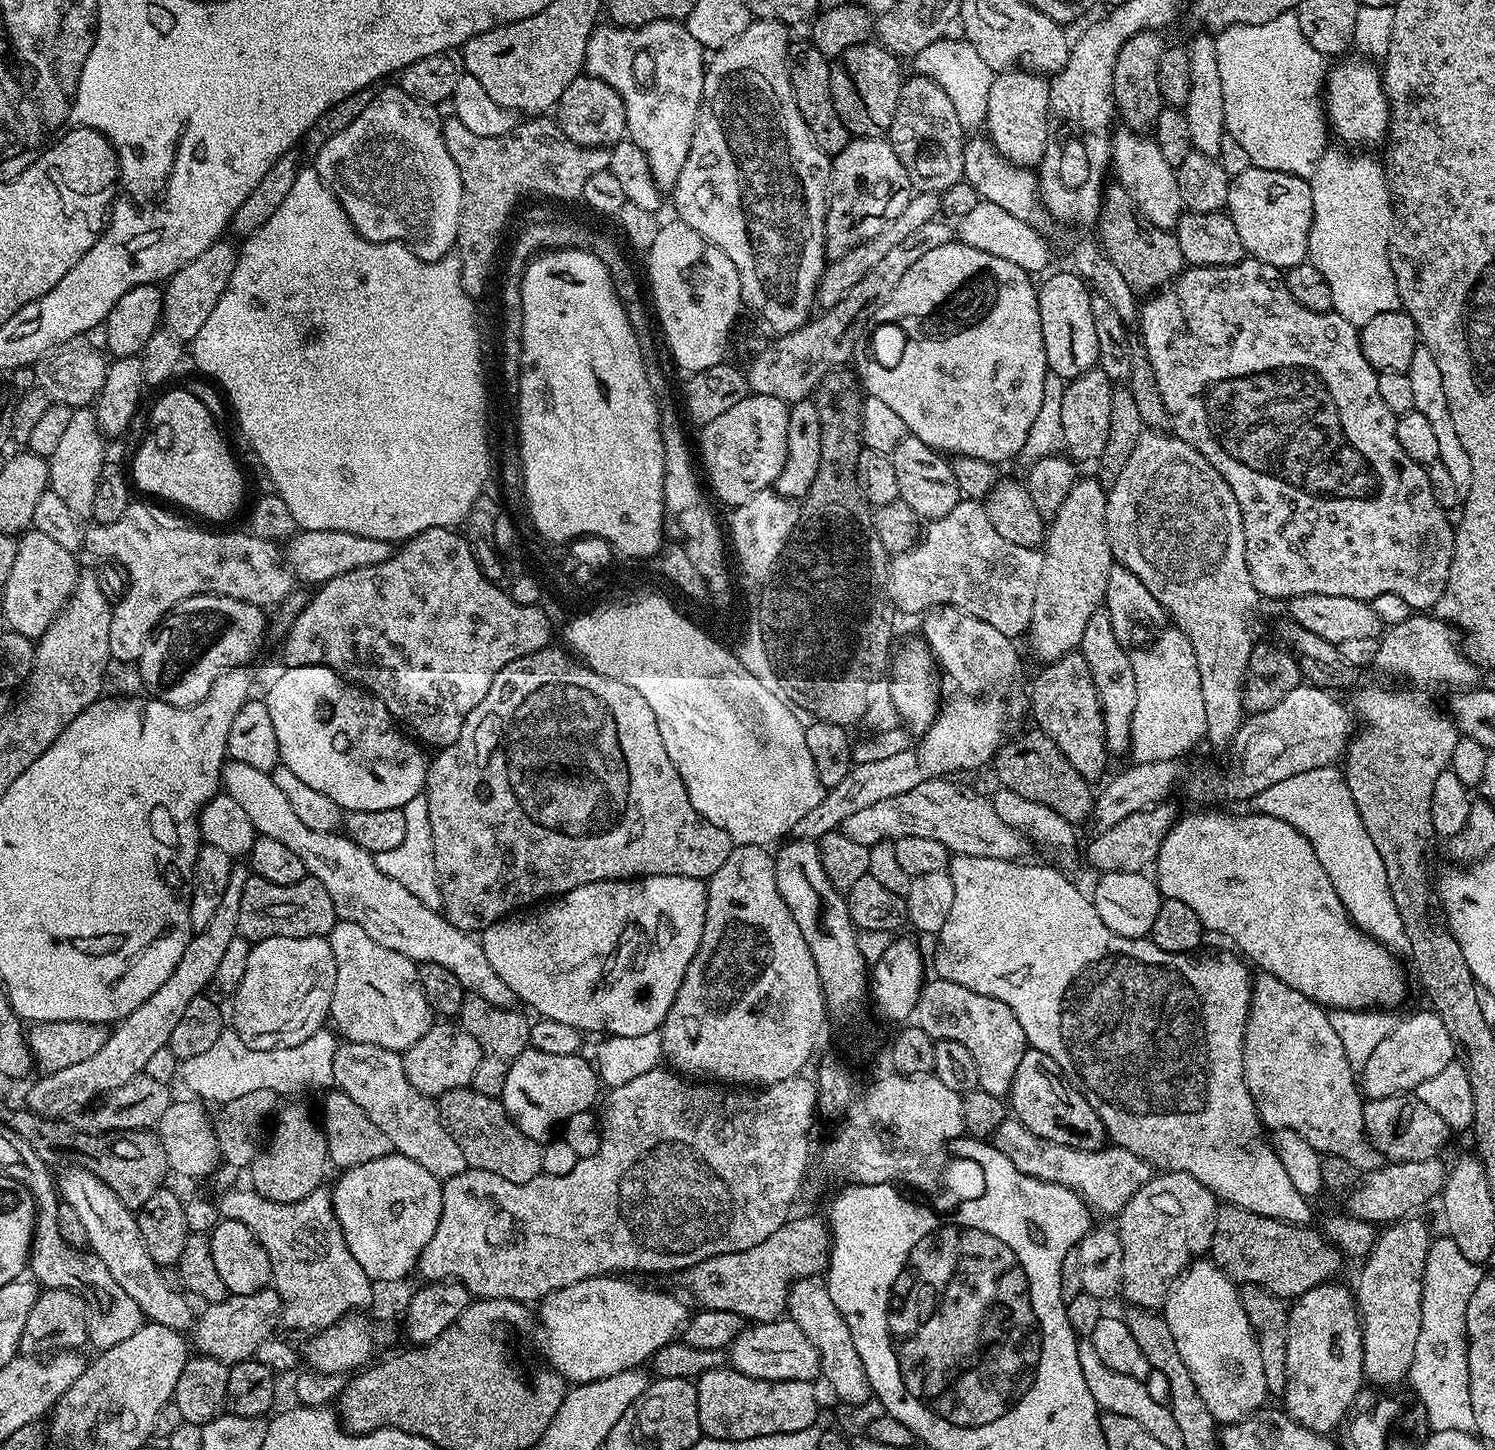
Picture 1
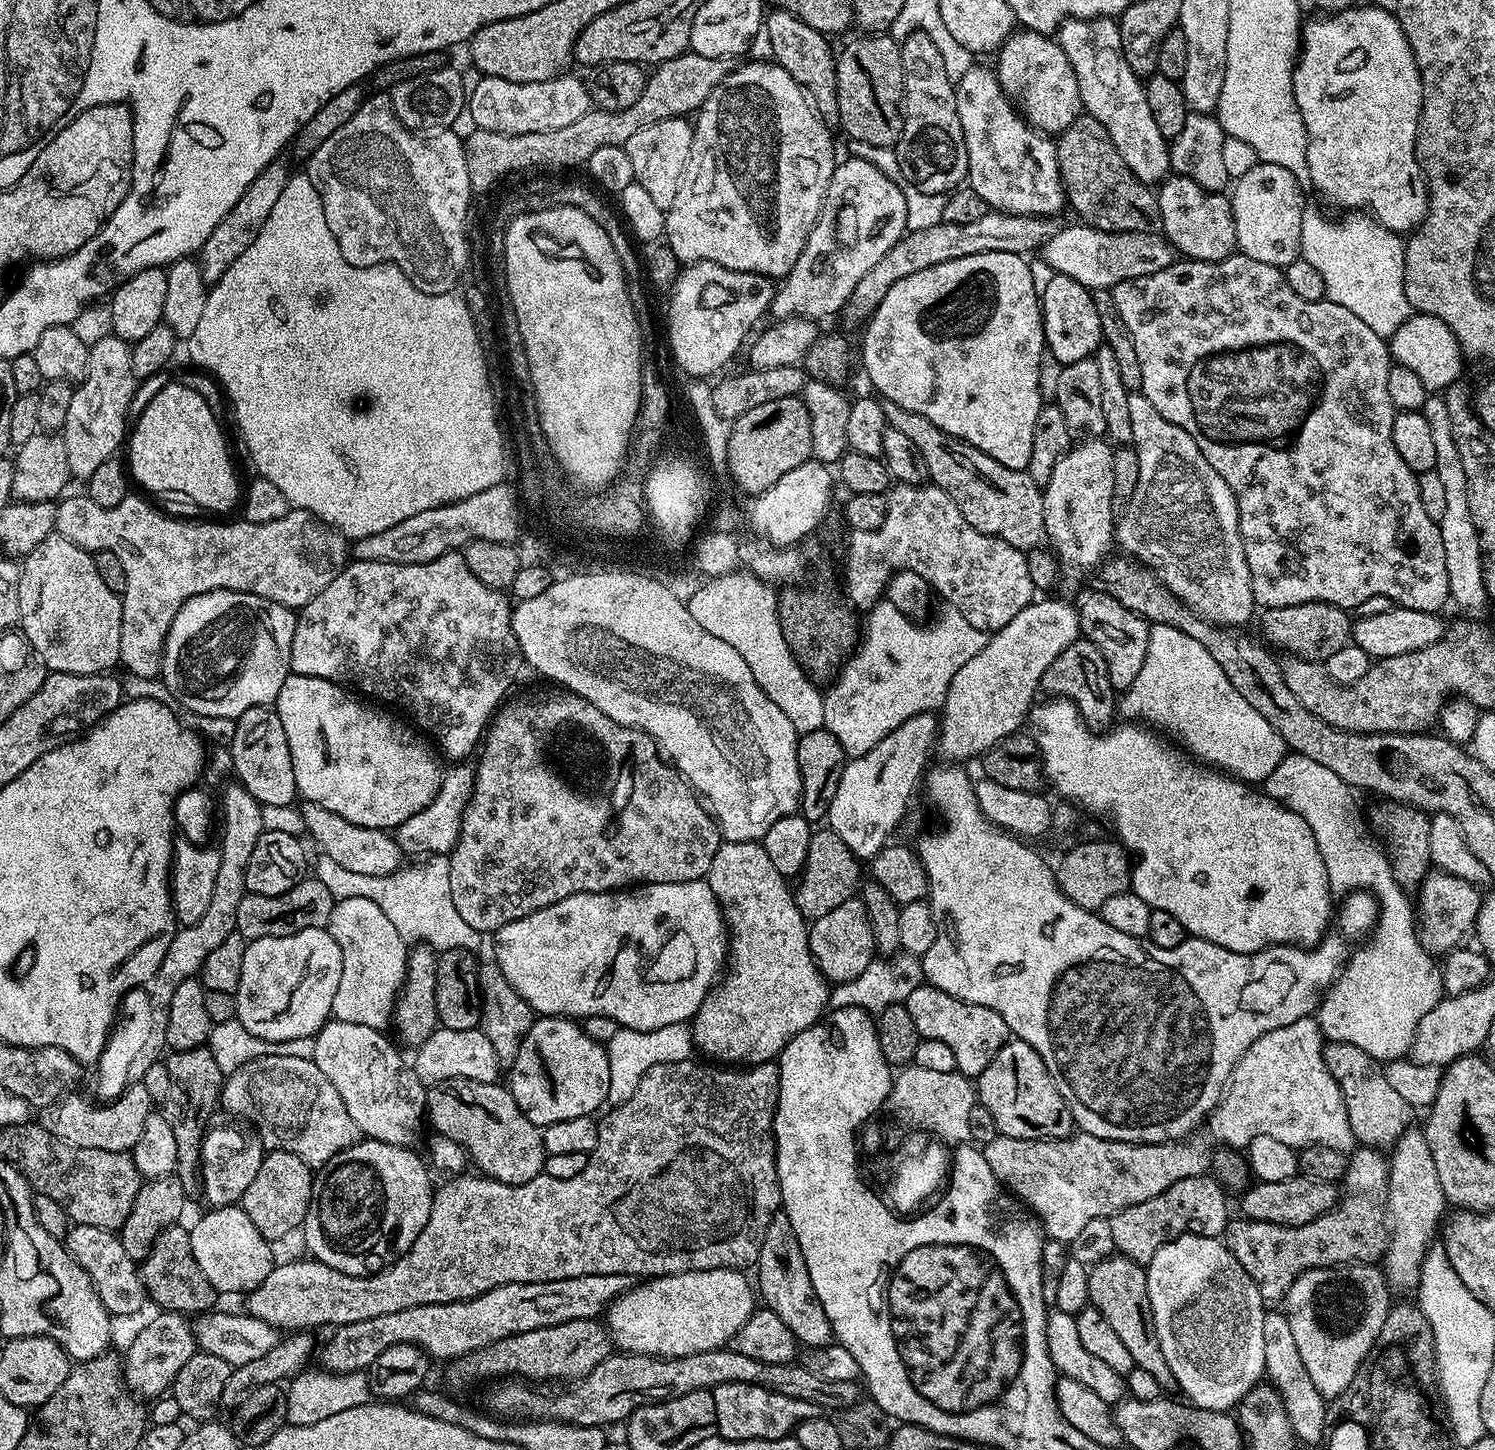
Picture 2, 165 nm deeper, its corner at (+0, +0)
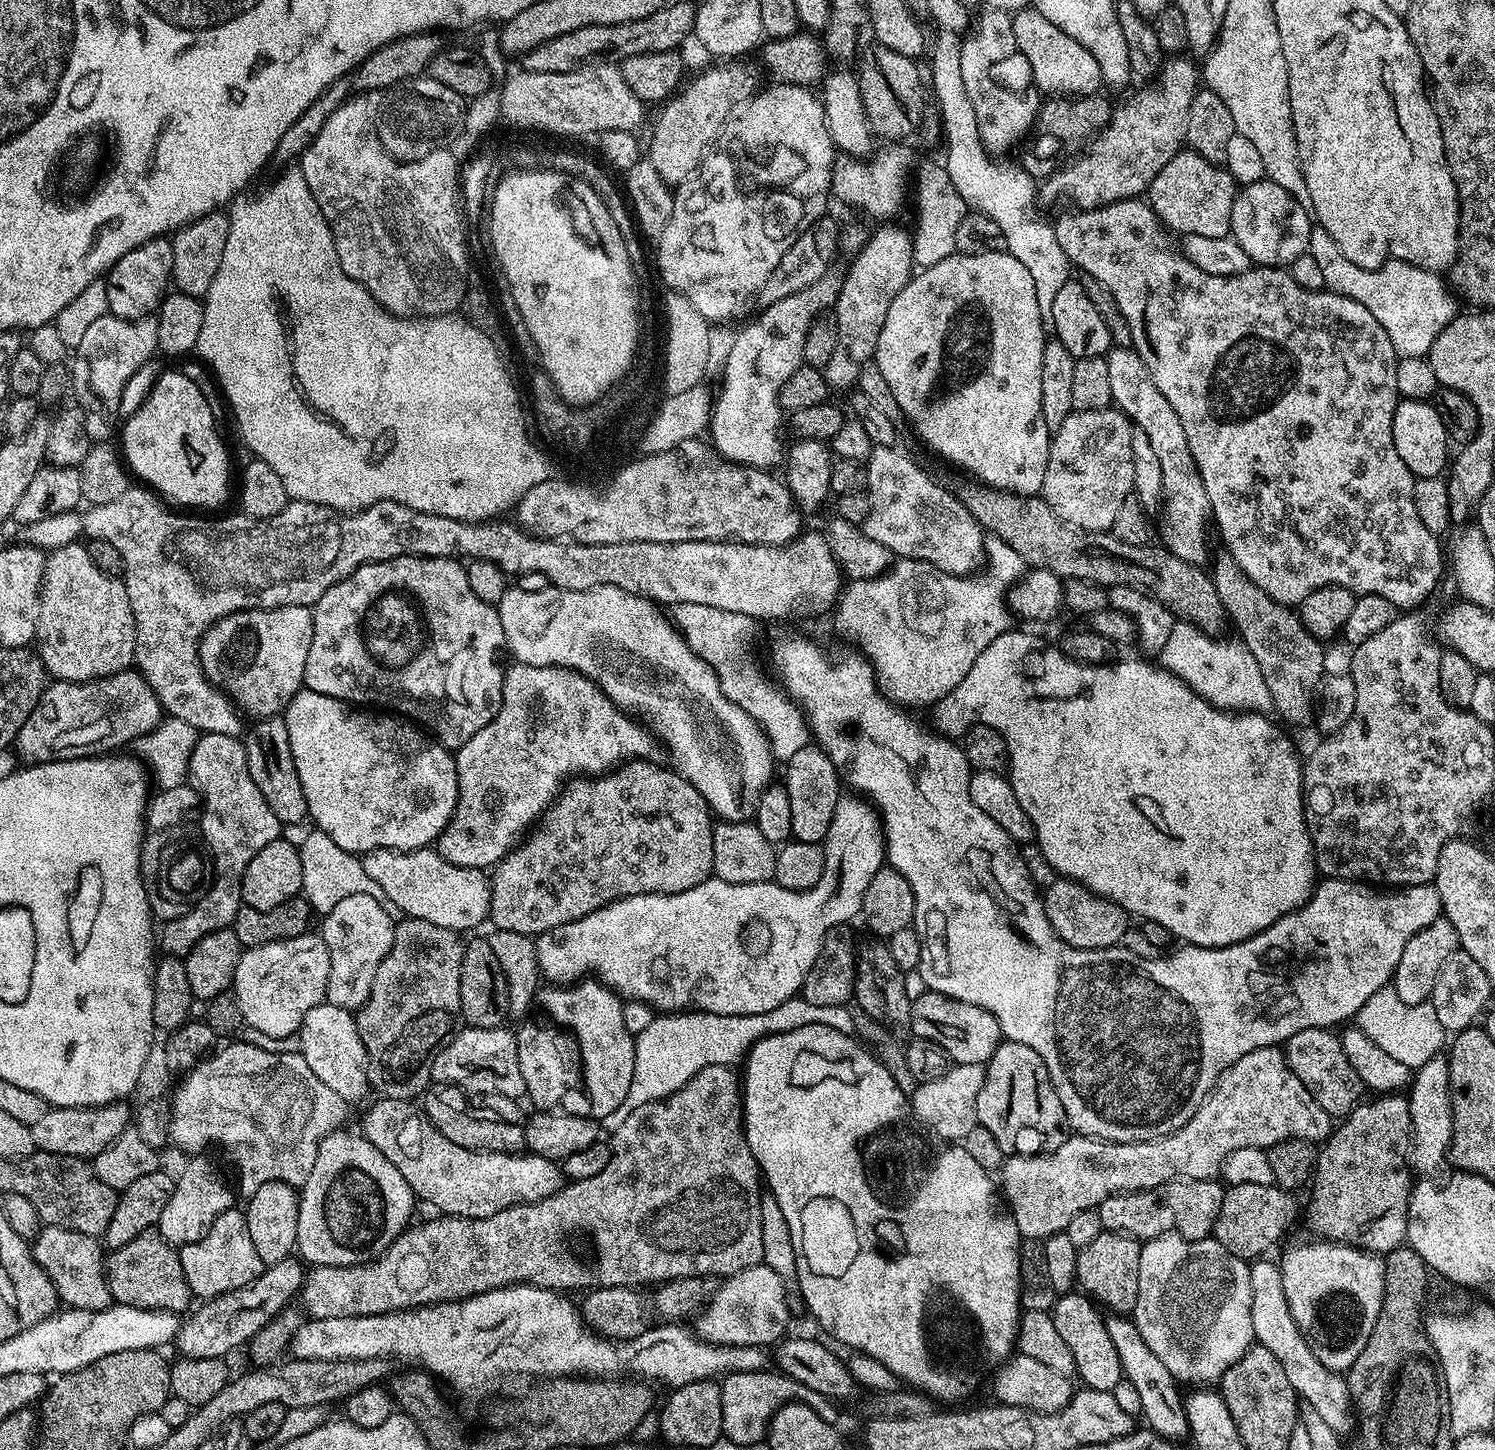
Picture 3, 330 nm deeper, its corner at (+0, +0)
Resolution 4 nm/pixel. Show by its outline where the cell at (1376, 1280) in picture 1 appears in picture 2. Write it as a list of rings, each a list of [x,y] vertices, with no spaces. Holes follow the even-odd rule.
[[[1419,1127],[1409,1128],[1391,1149],[1388,1169],[1388,1206],[1390,1235],[1388,1249],[1384,1251],[1382,1261],[1384,1279],[1392,1290],[1415,1289],[1420,1282],[1420,1267],[1424,1256],[1433,1241],[1437,1239],[1438,1229],[1446,1216],[1442,1182],[1438,1182],[1438,1166],[1434,1166],[1434,1154]]]

